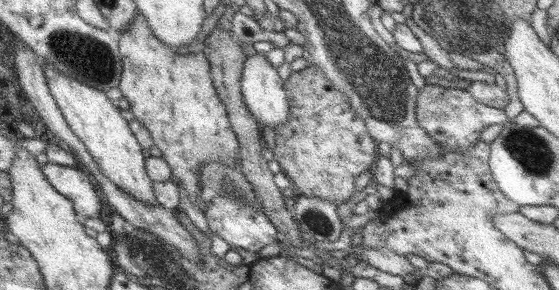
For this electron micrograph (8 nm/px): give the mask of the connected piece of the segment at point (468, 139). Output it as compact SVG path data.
M425 85L416 98L416 119L419 126L439 145L464 153L480 139L480 132L491 124L507 124L510 120L503 109L477 102L467 89Z

